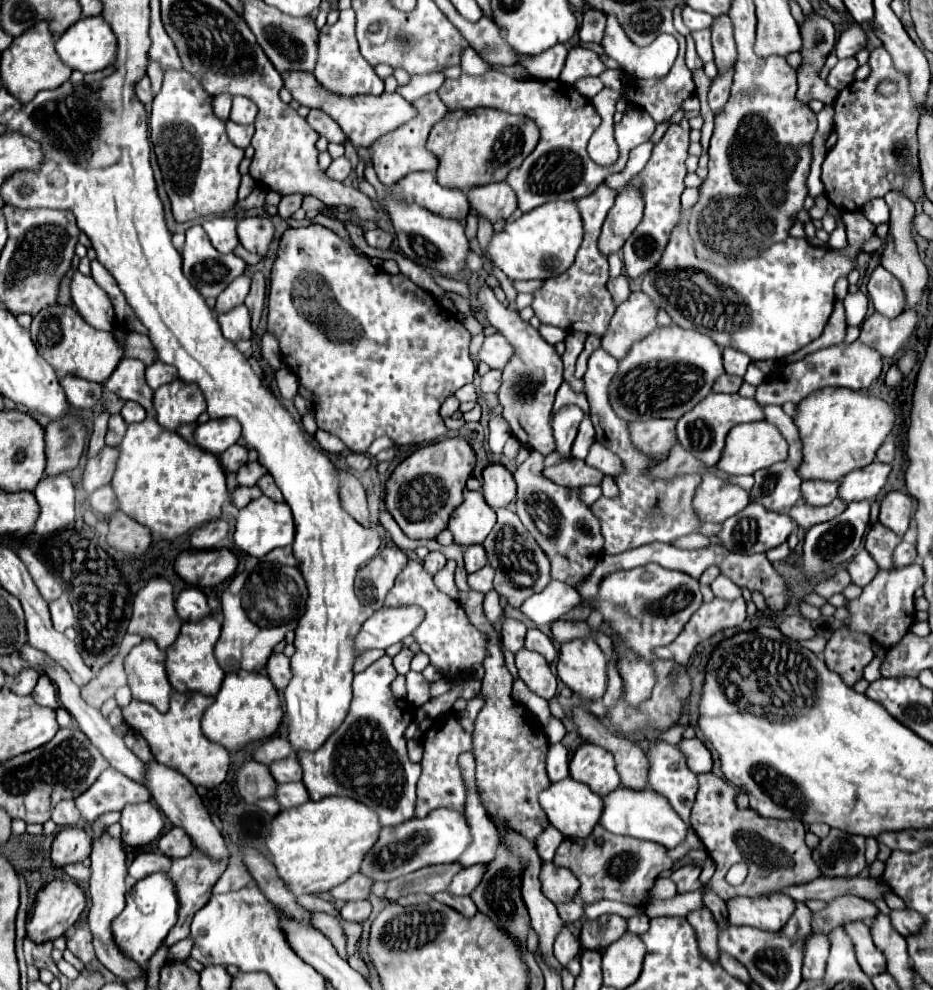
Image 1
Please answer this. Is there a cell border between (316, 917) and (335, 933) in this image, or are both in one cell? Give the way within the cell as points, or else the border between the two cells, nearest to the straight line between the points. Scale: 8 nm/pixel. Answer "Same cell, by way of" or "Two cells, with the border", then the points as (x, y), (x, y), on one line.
Same cell, by way of (327, 923)

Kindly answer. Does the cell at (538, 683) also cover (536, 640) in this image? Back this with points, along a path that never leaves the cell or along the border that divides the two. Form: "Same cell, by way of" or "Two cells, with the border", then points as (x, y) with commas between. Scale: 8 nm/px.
Two cells, with the border (524, 648), (530, 649), (531, 651), (536, 651), (537, 653), (543, 655), (543, 657), (545, 657), (545, 659), (547, 660), (547, 663), (553, 668)

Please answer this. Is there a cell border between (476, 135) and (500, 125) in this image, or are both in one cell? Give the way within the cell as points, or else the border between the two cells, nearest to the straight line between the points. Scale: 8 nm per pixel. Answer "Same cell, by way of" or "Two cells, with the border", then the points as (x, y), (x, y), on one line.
Same cell, by way of (488, 127)

